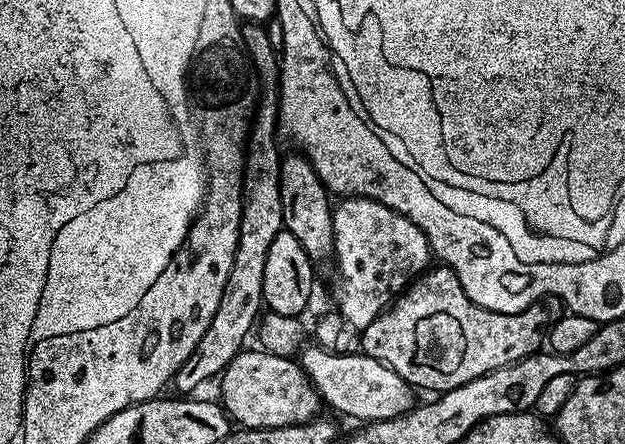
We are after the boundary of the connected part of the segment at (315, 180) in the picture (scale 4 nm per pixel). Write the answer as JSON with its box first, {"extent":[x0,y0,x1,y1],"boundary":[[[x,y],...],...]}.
{"extent":[279,153,334,265],"boundary":[[[303,153],[297,155],[286,154],[281,160],[281,176],[279,177],[279,197],[283,200],[283,221],[284,230],[291,234],[303,245],[307,257],[313,260],[314,264],[321,265],[333,254],[333,208],[334,204],[329,203],[329,195],[325,192],[326,180],[319,177],[319,173],[311,165],[311,161]]]}

